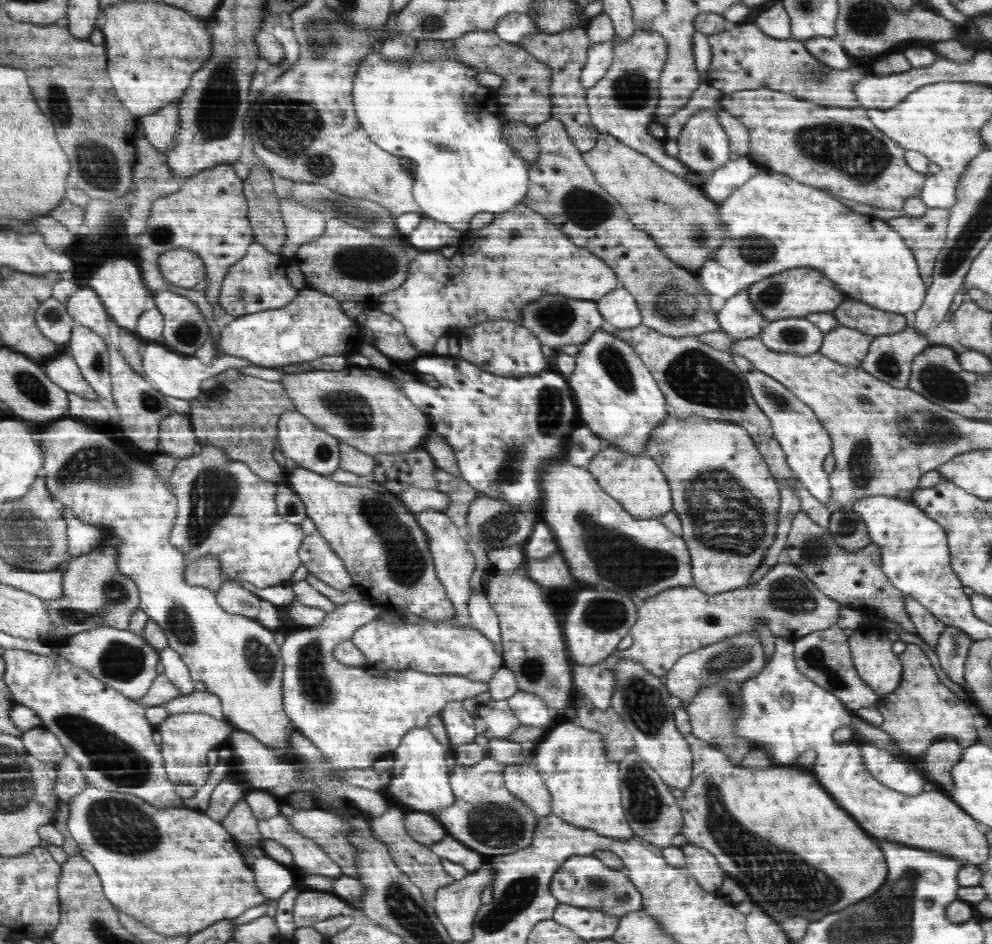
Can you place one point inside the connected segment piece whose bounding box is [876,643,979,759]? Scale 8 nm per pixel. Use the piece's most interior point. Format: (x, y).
(921, 711)

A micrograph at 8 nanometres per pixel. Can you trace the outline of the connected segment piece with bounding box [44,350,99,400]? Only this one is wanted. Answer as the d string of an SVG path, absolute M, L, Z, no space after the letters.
M62 350L58 357L45 362L44 369L47 370L48 378L67 390L69 394L77 394L90 400L99 398L96 391L86 382L69 353Z

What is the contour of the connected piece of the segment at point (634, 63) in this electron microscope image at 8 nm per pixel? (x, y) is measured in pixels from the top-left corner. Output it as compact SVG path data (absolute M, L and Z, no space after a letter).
M651 30L636 31L627 40L613 39L613 64L596 85L587 90L586 102L592 124L599 133L611 134L634 150L655 159L668 172L679 175L686 182L692 172L677 157L664 151L664 140L648 134L648 124L654 118L658 98L658 78L668 58L668 42L662 34Z

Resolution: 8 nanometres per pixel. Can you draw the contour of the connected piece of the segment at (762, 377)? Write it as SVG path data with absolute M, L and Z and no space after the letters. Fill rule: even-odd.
M740 354L733 356L736 366L747 379L755 402L771 419L772 430L786 455L788 466L794 471L796 478L815 496L816 500L829 506L828 499L832 495L829 483L830 474L824 470L823 462L826 456L834 452L834 440L828 434L827 429L819 421L815 411L802 399L796 398L795 393L788 390L788 387L784 386L782 382L752 366L744 356L740 356Z

